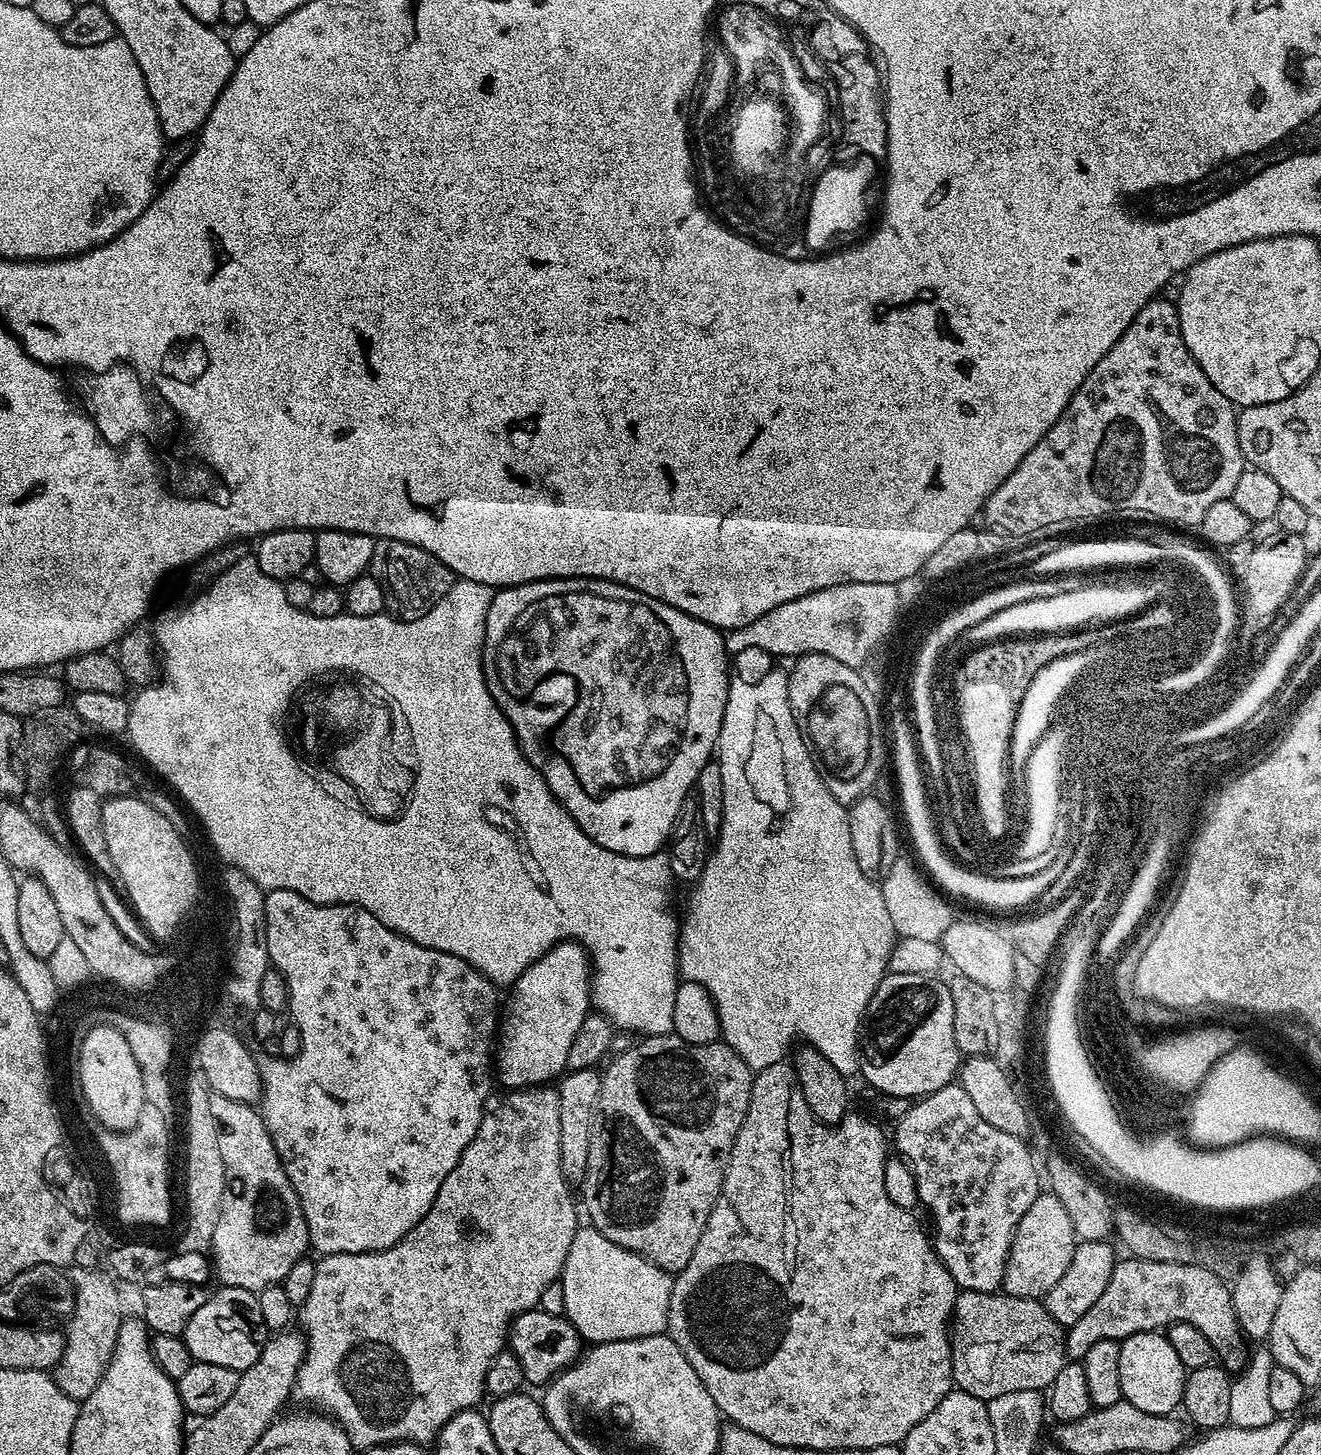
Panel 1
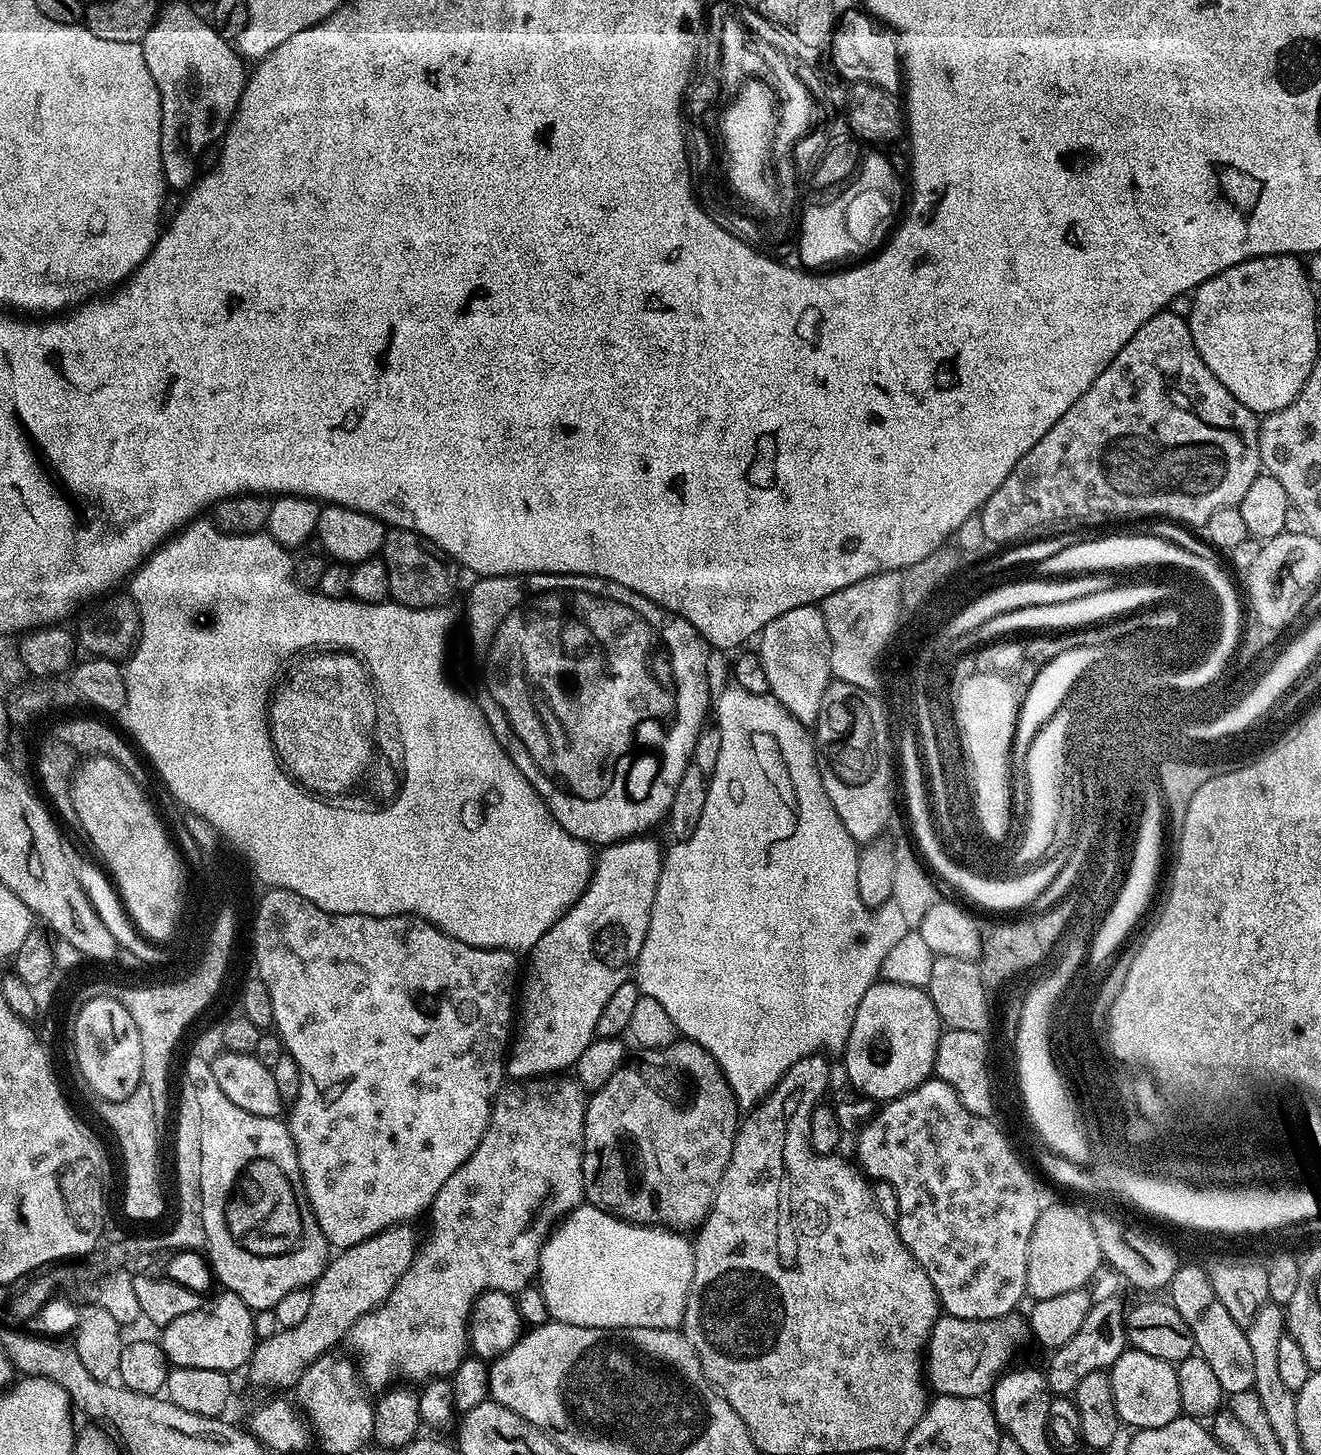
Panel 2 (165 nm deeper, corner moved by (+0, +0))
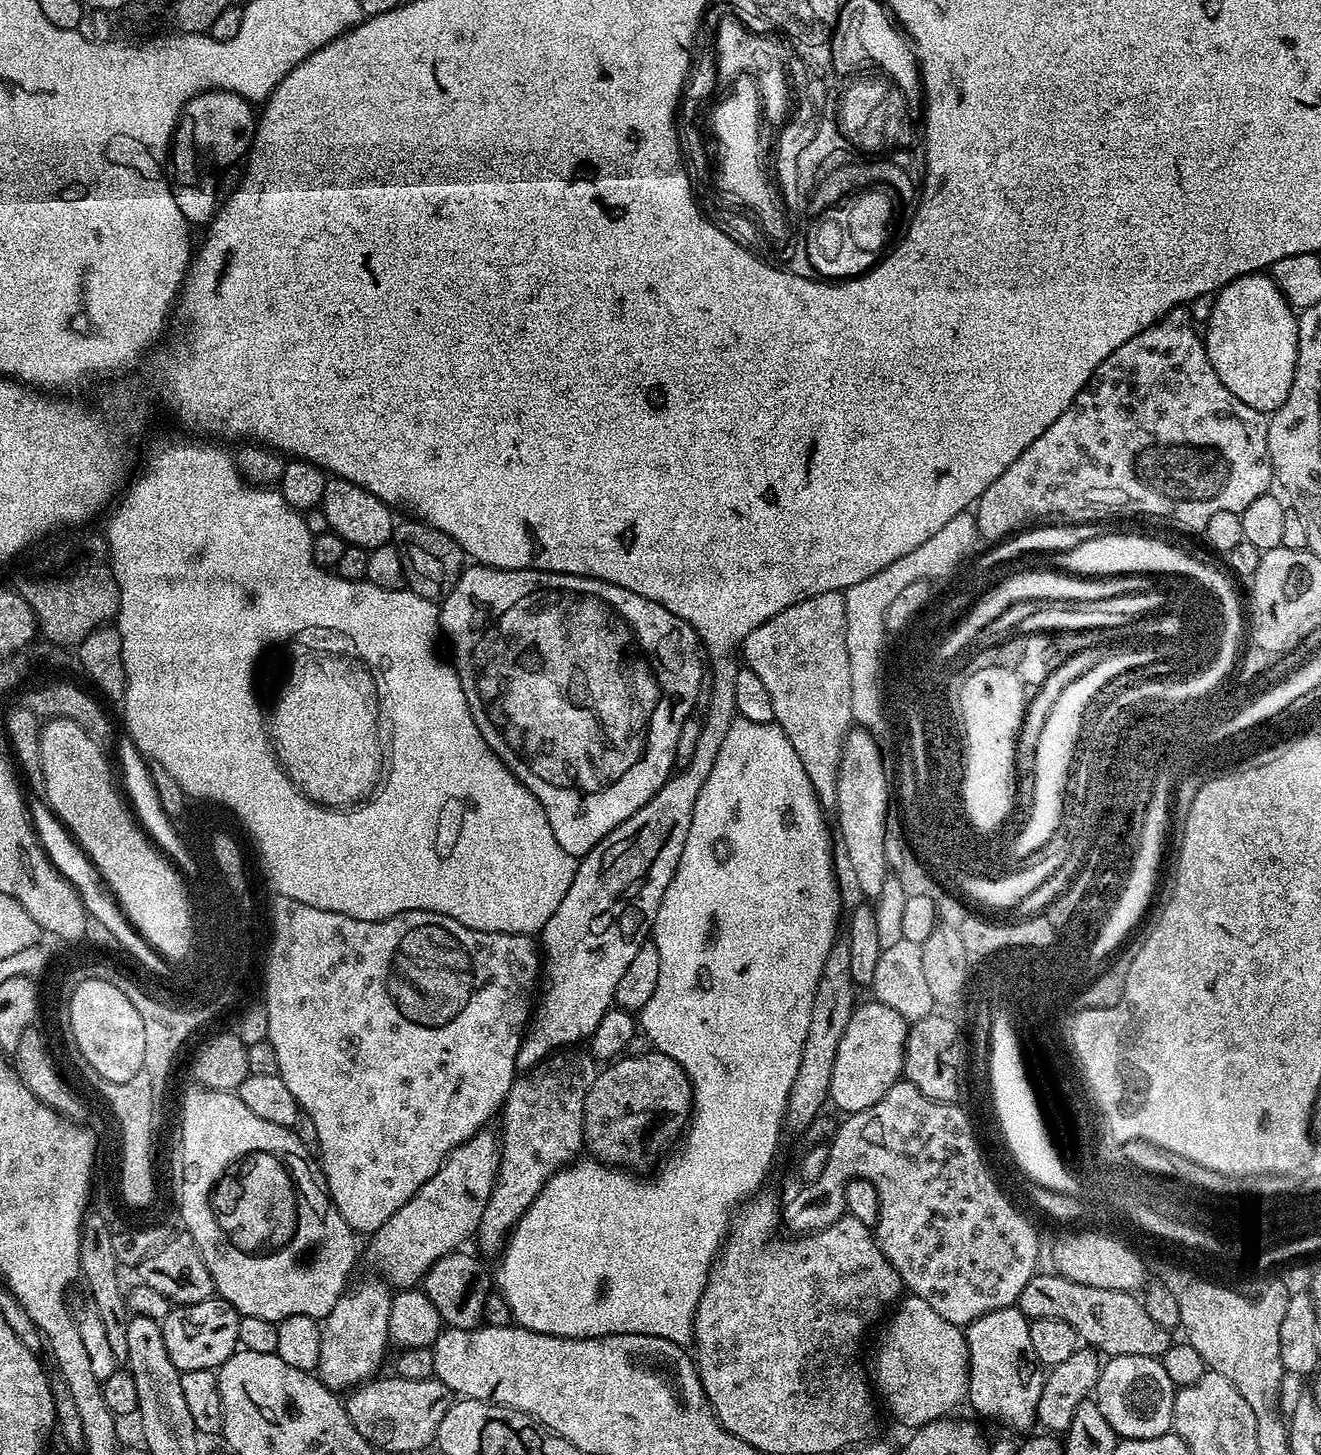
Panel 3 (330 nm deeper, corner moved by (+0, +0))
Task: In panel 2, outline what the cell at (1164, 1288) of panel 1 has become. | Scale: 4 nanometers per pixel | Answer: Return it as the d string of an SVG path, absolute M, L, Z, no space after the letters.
M1108 1296L1105 1300L1097 1299L1093 1303L1090 1314L1086 1314L1086 1319L1082 1321L1082 1327L1074 1333L1074 1338L1070 1338L1066 1346L1051 1353L1052 1361L1049 1362L1048 1368L1046 1367L1046 1379L1053 1393L1075 1393L1078 1382L1082 1382L1086 1374L1111 1369L1115 1360L1126 1351L1125 1315L1126 1304L1116 1296Z

